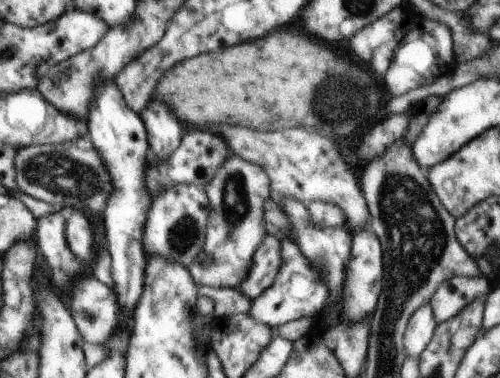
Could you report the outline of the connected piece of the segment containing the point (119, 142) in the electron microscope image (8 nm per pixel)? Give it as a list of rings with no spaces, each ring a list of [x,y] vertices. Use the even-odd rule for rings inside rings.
[[[104,82],[102,86],[96,88],[88,122],[90,122],[88,124],[90,138],[94,142],[94,148],[98,148],[97,151],[108,169],[113,186],[106,201],[104,224],[106,224],[105,232],[111,256],[111,273],[115,282],[113,289],[117,294],[119,305],[124,310],[121,318],[124,318],[124,322],[128,322],[128,316],[134,314],[136,302],[143,291],[147,258],[143,234],[147,214],[154,198],[147,189],[146,180],[146,162],[150,162],[150,154],[146,154],[148,136],[144,122],[126,106],[114,82]]]

